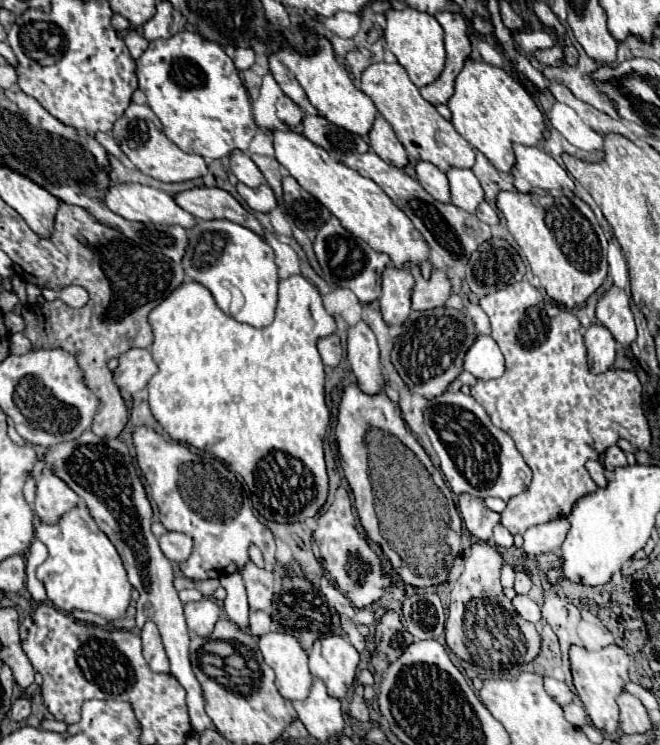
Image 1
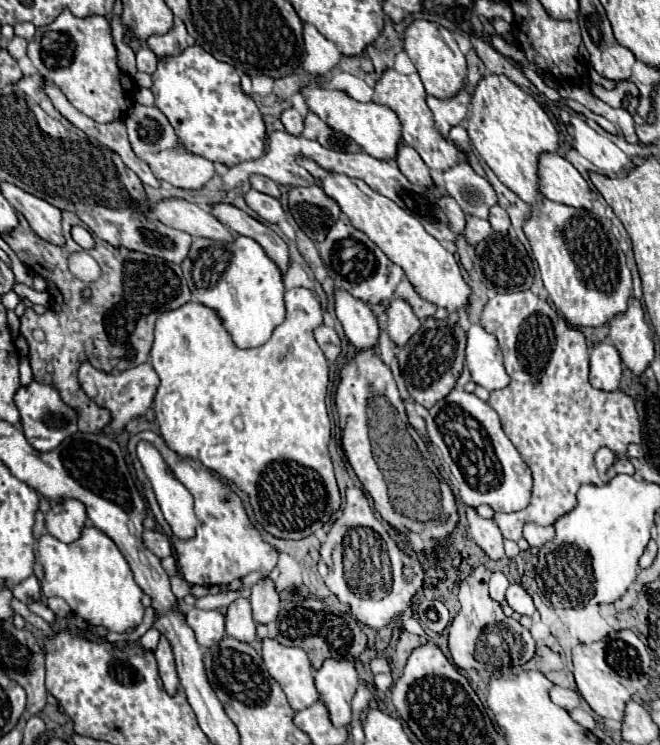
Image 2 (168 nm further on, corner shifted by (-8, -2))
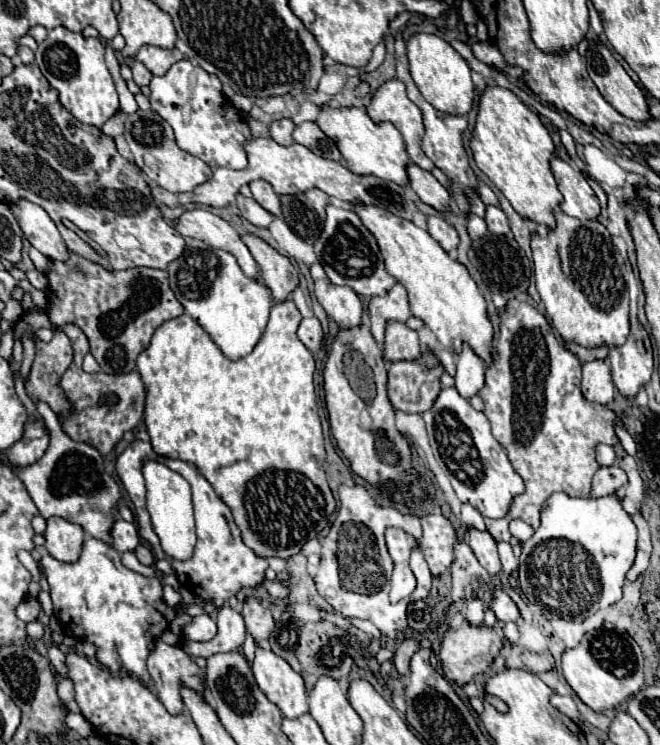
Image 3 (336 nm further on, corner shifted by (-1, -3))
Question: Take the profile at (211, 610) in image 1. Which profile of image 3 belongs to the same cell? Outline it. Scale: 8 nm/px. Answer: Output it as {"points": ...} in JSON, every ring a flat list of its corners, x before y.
{"points":[[209,614,203,616,195,616,183,630,187,640,195,640,195,642,207,642,217,634,217,624]]}

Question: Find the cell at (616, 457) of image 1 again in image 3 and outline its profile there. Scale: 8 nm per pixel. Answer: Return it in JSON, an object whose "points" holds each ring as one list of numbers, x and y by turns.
{"points":[[603,466,597,470,597,474,593,478,591,496,601,498,601,496,615,494,625,482,627,482,627,474,619,466,609,466,609,468]]}

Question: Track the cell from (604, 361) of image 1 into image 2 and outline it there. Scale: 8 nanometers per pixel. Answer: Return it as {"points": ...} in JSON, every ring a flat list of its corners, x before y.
{"points":[[602,341,592,347,590,353,590,381,594,387,614,391,620,385,622,359,610,341]]}

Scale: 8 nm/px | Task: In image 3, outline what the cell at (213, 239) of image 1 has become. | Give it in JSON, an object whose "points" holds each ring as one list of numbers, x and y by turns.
{"points":[[187,238,181,258,173,260,167,272,175,298,229,360,239,360,255,348,267,326,273,300,261,282,245,278,233,254,209,248,201,240]]}

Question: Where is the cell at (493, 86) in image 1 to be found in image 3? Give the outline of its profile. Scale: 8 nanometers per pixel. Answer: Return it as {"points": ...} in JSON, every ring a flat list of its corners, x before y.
{"points":[[487,88,479,100,477,126,471,138,477,168,503,192,513,210,527,220,555,228,555,208,563,202,549,160,555,152,553,140,539,116,533,114,511,90]]}

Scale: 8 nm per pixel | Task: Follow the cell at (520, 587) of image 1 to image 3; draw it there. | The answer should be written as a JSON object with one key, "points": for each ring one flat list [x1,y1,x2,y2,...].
{"points":[[501,588,493,592,489,608,495,612,495,616,497,616,499,622,515,622,519,618,517,606,513,604,513,600]]}

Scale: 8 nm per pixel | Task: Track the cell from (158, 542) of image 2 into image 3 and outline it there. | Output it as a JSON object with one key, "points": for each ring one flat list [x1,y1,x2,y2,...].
{"points":[[117,518,111,526,111,546,117,550,117,552,133,552,139,544,139,534,137,534,137,528,133,522,125,522,123,518]]}

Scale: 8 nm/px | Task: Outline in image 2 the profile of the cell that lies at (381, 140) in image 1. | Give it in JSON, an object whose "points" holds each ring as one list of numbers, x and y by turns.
{"points":[[398,143,396,163,398,163,398,169,406,175,408,181,412,181,416,185,432,187,430,169,424,165,424,161,420,161,420,155,414,149,408,149,408,145]]}

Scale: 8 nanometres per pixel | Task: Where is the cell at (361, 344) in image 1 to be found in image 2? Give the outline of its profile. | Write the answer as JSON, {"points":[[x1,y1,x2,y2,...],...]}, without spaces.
{"points":[[336,291,336,315,344,327,346,337,358,351,374,349,378,345,378,323,364,301,354,299,346,291]]}

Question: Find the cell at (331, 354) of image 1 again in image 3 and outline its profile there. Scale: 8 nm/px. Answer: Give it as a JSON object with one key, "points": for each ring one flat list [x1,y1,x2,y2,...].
{"points":[[315,316,303,318,301,324,299,324,299,330,297,330,297,336,299,336,299,340,301,340,311,352,319,350,321,340,323,340,323,330,321,330,319,320,317,320]]}

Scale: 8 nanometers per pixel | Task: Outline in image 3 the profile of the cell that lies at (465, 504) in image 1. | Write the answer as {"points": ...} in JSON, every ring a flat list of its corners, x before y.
{"points":[[473,530,473,534,469,534,469,546,471,546,473,554,477,556,479,564,489,574,501,572,501,562,499,562,499,556,497,556,497,542,493,540,493,536,489,532]]}

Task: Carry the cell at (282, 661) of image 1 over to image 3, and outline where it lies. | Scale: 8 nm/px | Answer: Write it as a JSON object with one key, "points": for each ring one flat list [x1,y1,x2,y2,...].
{"points":[[257,648,251,672,261,692,277,704,285,718,293,720,309,710,303,678,271,650]]}

